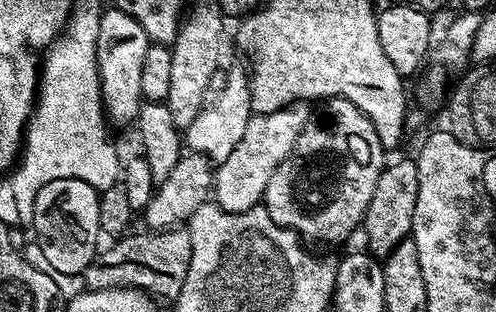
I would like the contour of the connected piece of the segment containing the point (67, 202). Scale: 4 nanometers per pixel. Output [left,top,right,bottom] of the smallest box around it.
[32,179,103,275]

